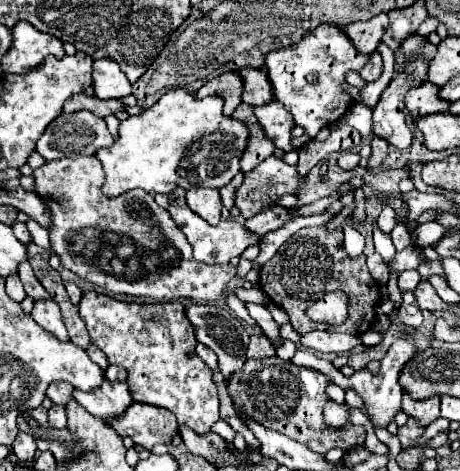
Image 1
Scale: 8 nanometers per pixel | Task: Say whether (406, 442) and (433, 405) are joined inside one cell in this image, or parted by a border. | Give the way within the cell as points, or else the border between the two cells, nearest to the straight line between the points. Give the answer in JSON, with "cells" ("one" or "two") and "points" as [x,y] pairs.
{"cells":"two","points":[[410,418],[414,419],[415,422],[417,424],[420,424],[422,426],[422,429],[424,429]]}

